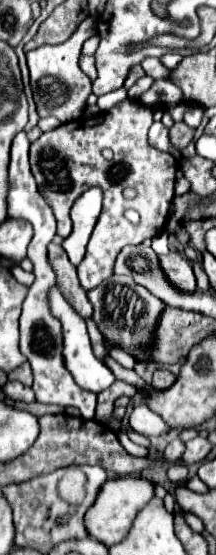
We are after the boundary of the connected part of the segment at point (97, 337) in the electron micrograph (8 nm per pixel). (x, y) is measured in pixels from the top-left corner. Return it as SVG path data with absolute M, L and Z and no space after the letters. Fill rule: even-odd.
M88 320L88 334L90 334L90 340L92 340L92 348L94 348L94 354L98 354L98 358L106 358L108 356L108 350L106 350L106 344L104 344L104 336L100 334L98 326L94 324L94 320Z

